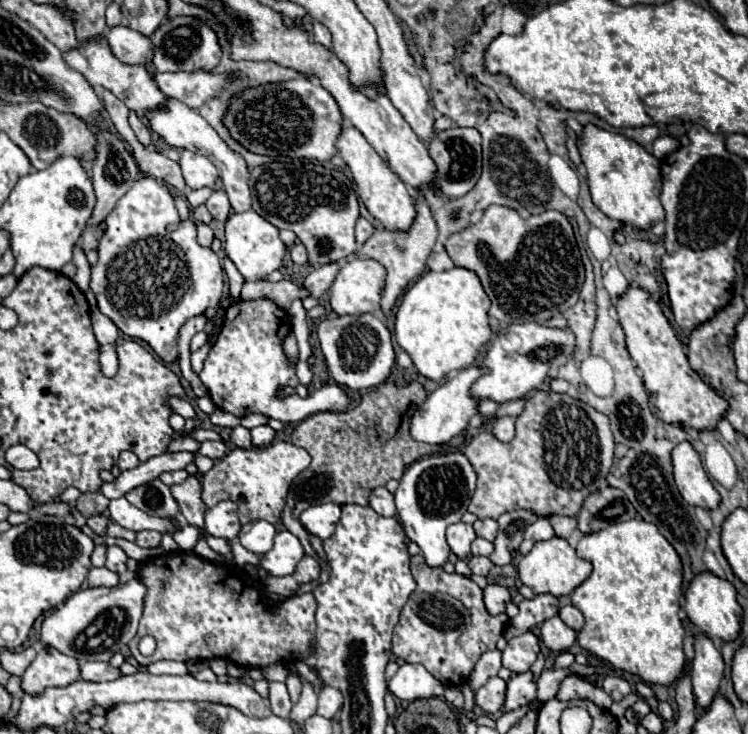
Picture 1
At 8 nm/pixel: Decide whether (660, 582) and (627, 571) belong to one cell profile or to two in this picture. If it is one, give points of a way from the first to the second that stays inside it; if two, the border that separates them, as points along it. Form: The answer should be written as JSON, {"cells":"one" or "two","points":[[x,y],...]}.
{"cells":"one","points":[[646,580]]}

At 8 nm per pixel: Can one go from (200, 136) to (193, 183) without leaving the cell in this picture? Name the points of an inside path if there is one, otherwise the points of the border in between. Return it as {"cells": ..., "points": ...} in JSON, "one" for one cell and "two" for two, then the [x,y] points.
{"cells":"two","points":[[179,150],[190,150],[209,158],[219,169],[220,180]]}

